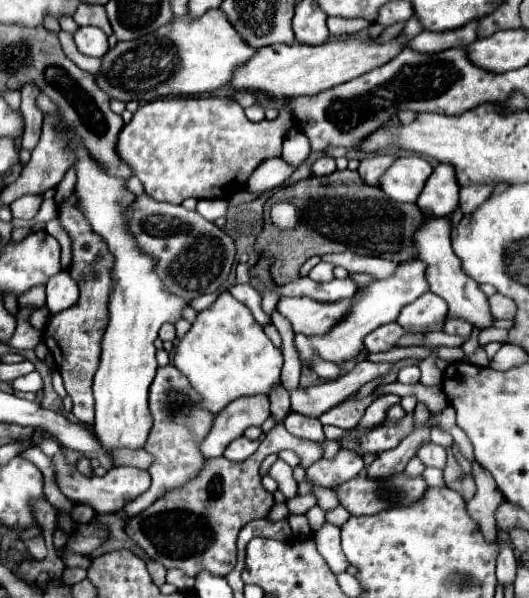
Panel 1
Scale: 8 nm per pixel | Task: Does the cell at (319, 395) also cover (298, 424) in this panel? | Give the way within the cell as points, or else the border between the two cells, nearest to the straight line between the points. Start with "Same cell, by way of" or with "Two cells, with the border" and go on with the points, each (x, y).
Two cells, with the border (292, 410), (296, 411), (297, 413), (302, 413), (303, 415), (309, 417), (319, 418)

